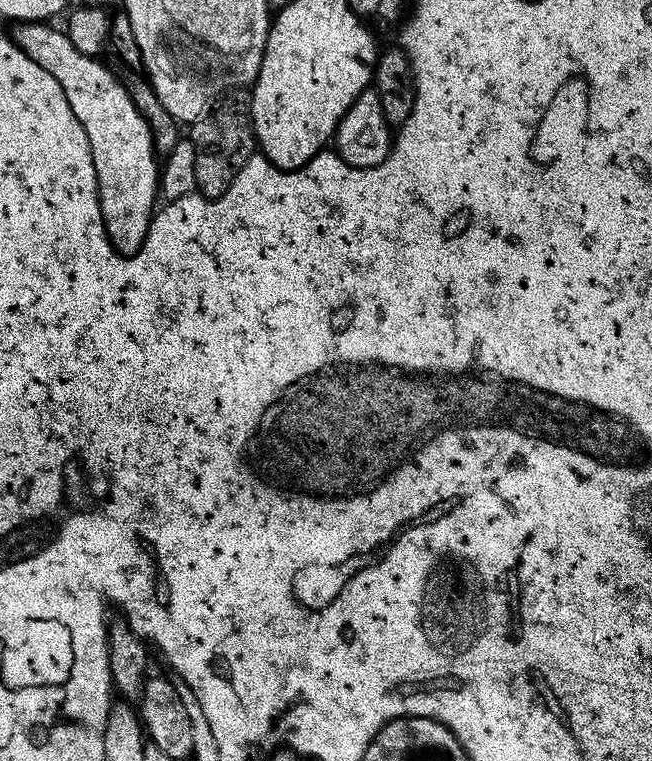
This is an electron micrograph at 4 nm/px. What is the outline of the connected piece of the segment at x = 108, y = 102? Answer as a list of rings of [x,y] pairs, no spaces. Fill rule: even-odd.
[[[20,22],[15,25],[14,39],[16,45],[30,57],[42,72],[48,72],[56,79],[56,86],[66,94],[66,102],[70,102],[70,110],[74,118],[78,118],[80,131],[88,139],[88,155],[94,162],[94,174],[98,182],[100,209],[104,219],[104,229],[110,242],[121,254],[131,254],[142,246],[152,224],[154,209],[158,201],[158,153],[152,145],[152,131],[142,118],[138,106],[128,93],[123,79],[119,80],[106,65],[103,59],[82,54],[82,50],[74,42],[70,42],[67,31],[51,28],[48,22]]]

